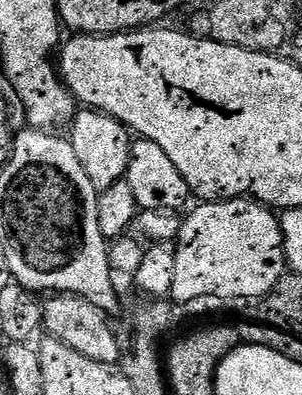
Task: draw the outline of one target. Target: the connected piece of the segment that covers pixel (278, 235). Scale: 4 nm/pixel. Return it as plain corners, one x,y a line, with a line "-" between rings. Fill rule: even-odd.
222,199
220,201
207,201
202,205
197,205
193,212
184,216
181,224
181,232
175,240
177,246
177,256
175,257
175,285
171,292
171,299
174,304
193,303
196,299
262,299
268,291
280,281
282,275
286,274
285,251
283,249
283,233
281,232
280,218
265,204
257,202
255,199

